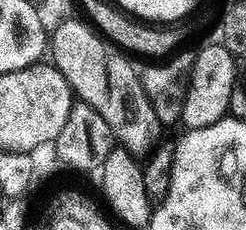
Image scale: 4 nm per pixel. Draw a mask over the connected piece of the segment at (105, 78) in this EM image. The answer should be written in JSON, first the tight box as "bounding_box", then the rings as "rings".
{"bounding_box":[46,16,162,155],"rings":[[[76,16],[57,21],[55,25],[53,30],[51,27],[46,38],[46,50],[50,55],[51,65],[56,66],[60,75],[70,84],[73,95],[90,108],[94,108],[94,112],[98,112],[98,116],[102,116],[102,120],[110,124],[110,132],[119,145],[126,147],[131,154],[147,155],[157,145],[156,133],[162,130],[162,124],[146,96],[141,75],[132,67],[133,59],[119,46],[115,46],[103,34],[93,29],[87,21],[79,22]]]}

